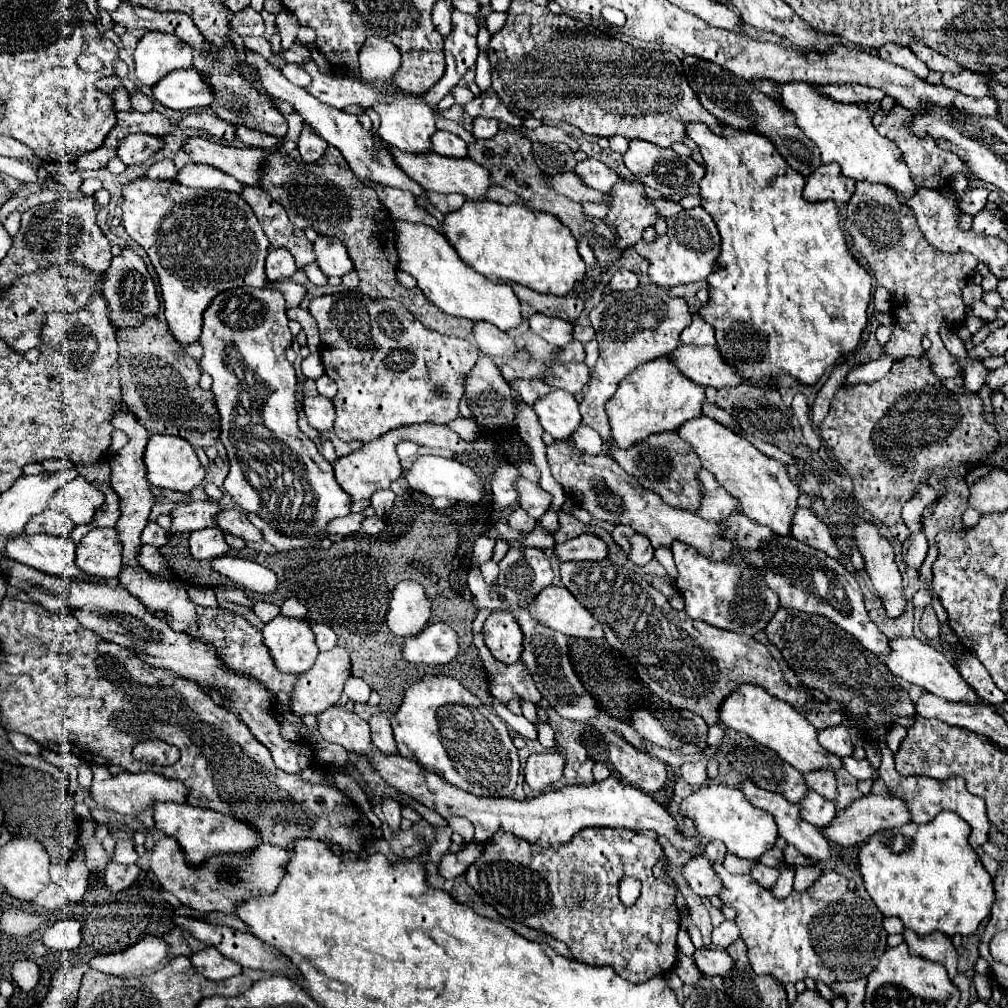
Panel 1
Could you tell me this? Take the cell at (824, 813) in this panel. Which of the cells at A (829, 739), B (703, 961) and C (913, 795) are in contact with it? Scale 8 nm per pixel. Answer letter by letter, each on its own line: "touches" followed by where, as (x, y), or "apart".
A: apart
B: apart
C: apart

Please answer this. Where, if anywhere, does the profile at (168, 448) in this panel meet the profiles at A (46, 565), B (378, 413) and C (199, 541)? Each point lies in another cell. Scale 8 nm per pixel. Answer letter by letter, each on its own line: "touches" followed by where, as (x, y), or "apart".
A: apart
B: apart
C: apart

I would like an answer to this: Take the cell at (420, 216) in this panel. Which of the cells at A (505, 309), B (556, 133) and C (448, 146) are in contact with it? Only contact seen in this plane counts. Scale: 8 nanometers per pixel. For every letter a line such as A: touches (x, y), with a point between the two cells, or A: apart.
A: touches (418, 222)
B: apart
C: apart

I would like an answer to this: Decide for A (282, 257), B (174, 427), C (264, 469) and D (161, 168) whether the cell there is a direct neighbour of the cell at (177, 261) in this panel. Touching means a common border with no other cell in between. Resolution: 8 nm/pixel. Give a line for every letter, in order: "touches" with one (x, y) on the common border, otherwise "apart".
A: touches (264, 264)
B: touches (173, 334)
C: touches (218, 294)
D: touches (158, 179)

